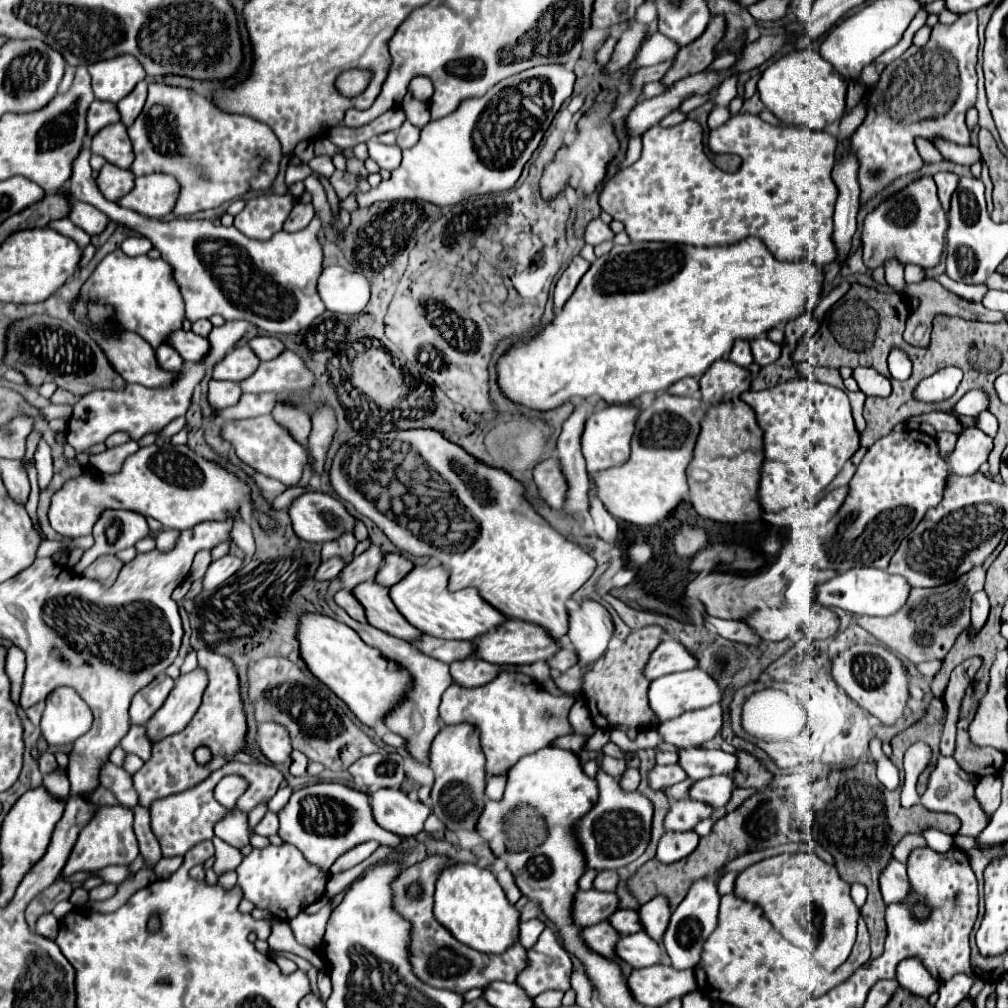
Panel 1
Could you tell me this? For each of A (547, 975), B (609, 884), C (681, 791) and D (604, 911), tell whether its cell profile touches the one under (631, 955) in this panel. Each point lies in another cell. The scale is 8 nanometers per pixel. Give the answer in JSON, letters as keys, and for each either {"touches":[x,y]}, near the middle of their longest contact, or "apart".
{"A":"apart","B":"apart","C":"apart","D":"apart"}

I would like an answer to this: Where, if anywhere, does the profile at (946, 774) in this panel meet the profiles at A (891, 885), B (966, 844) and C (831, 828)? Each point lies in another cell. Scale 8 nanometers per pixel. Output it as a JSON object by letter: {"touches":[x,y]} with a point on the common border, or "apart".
{"A":"apart","B":{"touches":[966,835]},"C":{"touches":[925,806]}}

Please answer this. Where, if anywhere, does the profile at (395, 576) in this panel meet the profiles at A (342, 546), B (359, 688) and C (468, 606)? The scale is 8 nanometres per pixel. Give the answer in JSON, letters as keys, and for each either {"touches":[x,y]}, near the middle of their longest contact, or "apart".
{"A":"apart","B":"apart","C":{"touches":[402,577]}}

